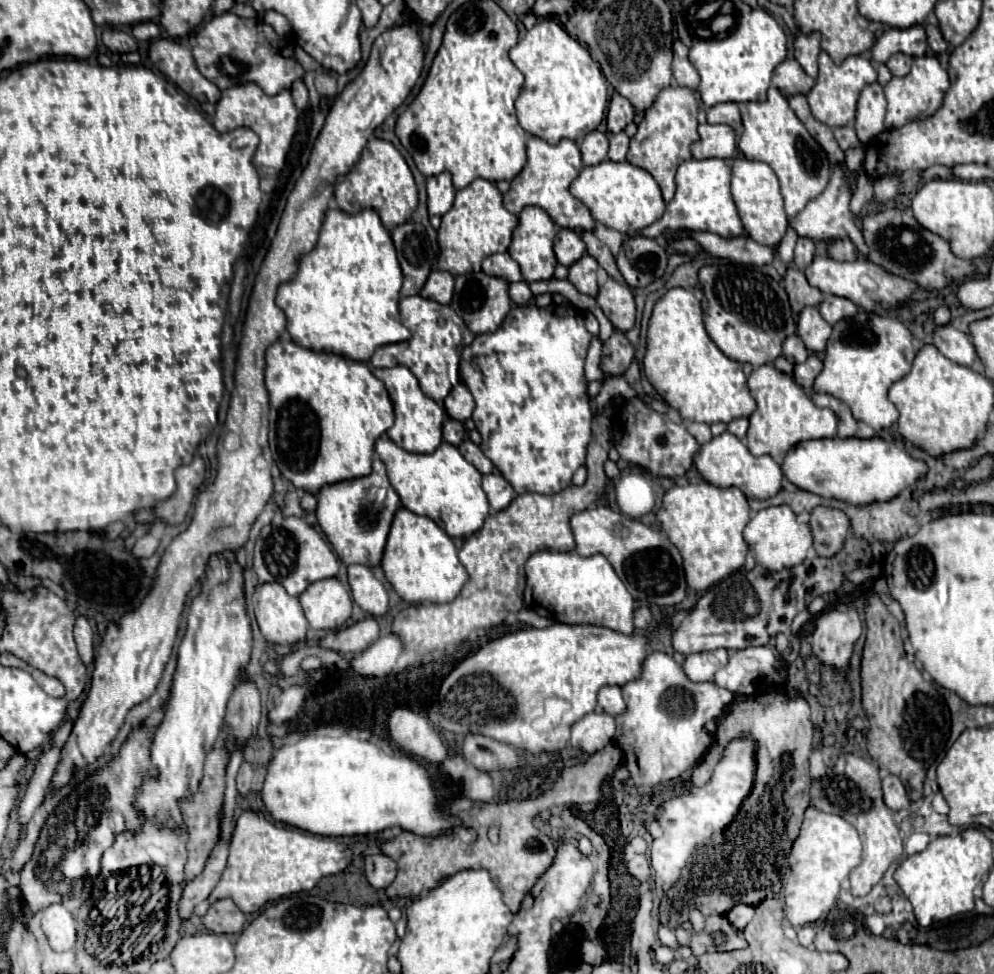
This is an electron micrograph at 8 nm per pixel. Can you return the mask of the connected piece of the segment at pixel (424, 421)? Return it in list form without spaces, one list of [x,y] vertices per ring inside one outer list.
[[[394,366],[394,368],[372,368],[372,374],[384,382],[388,388],[388,394],[394,402],[394,414],[396,422],[388,430],[388,436],[398,442],[398,446],[410,450],[410,452],[430,452],[436,450],[442,442],[442,424],[444,424],[444,408],[438,406],[430,396],[426,396],[416,380],[416,376],[406,370],[406,366]]]

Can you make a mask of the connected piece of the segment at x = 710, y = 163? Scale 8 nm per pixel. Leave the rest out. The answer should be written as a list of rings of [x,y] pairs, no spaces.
[[[692,158],[692,160],[682,162],[676,172],[676,194],[668,202],[664,216],[652,226],[640,230],[638,234],[626,234],[622,243],[628,242],[634,236],[646,236],[646,238],[660,240],[660,234],[666,228],[668,230],[690,230],[690,232],[712,232],[722,238],[734,238],[734,236],[744,234],[740,216],[732,200],[730,182],[732,182],[732,170],[720,158],[708,158],[708,160]]]

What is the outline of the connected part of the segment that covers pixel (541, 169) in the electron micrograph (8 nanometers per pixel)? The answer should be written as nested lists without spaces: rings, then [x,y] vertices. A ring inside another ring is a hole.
[[[528,138],[528,160],[524,170],[510,182],[510,190],[504,196],[504,206],[512,214],[520,214],[526,206],[544,208],[556,226],[580,232],[594,232],[594,218],[590,210],[570,194],[570,184],[582,172],[582,152],[574,140],[562,140],[556,146],[550,146],[542,138]]]

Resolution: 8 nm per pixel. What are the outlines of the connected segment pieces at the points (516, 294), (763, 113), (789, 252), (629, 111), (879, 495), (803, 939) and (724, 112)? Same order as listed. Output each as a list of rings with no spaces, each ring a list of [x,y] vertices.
[[[520,280],[516,284],[510,284],[510,298],[516,306],[526,306],[532,300],[532,296],[534,294],[532,294],[530,286],[524,280]]]
[[[770,86],[766,102],[748,102],[744,106],[744,134],[740,136],[740,150],[748,160],[766,162],[780,180],[786,214],[794,218],[810,200],[814,200],[826,188],[832,166],[824,154],[824,150],[812,140],[808,130],[796,118],[794,110],[790,108],[788,98],[776,88]]]
[[[788,228],[784,240],[782,240],[780,246],[778,246],[778,258],[780,258],[782,262],[792,262],[792,258],[794,258],[794,242],[796,242],[796,240],[798,240],[798,234],[794,234],[794,230]]]
[[[614,94],[612,100],[610,100],[610,108],[608,108],[608,132],[610,134],[618,134],[622,132],[630,122],[634,120],[634,108],[632,104],[620,96],[620,94]]]
[[[830,438],[830,440],[806,440],[792,448],[784,462],[784,476],[798,488],[814,492],[824,498],[838,498],[850,504],[884,502],[900,494],[902,488],[914,484],[926,474],[926,464],[908,456],[904,450],[882,438]]]
[[[802,926],[798,928],[798,942],[806,948],[812,948],[812,940],[814,940],[814,928],[812,926]]]
[[[724,102],[724,104],[718,104],[718,106],[708,108],[708,122],[710,124],[728,124],[738,134],[742,132],[740,110],[738,110],[738,104],[734,104],[734,102]]]

